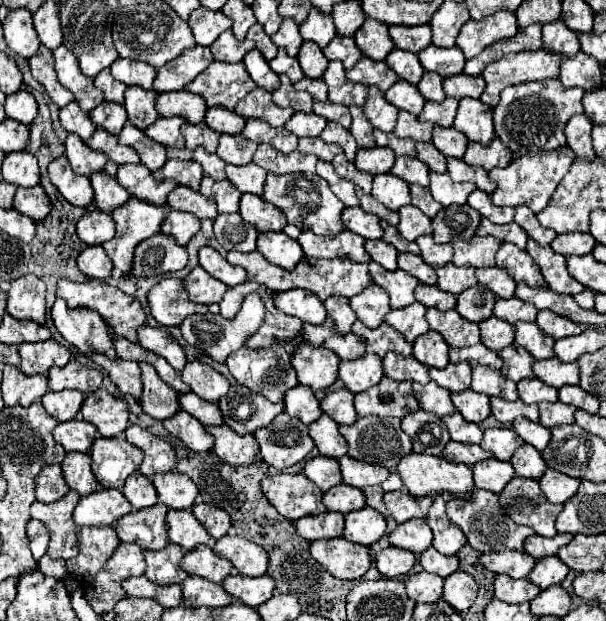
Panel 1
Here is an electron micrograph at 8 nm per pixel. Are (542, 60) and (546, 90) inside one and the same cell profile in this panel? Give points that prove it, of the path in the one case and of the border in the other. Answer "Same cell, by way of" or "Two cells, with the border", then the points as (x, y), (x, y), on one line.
Two cells, with the border (493, 110), (500, 102), (502, 91), (512, 85), (559, 78)

